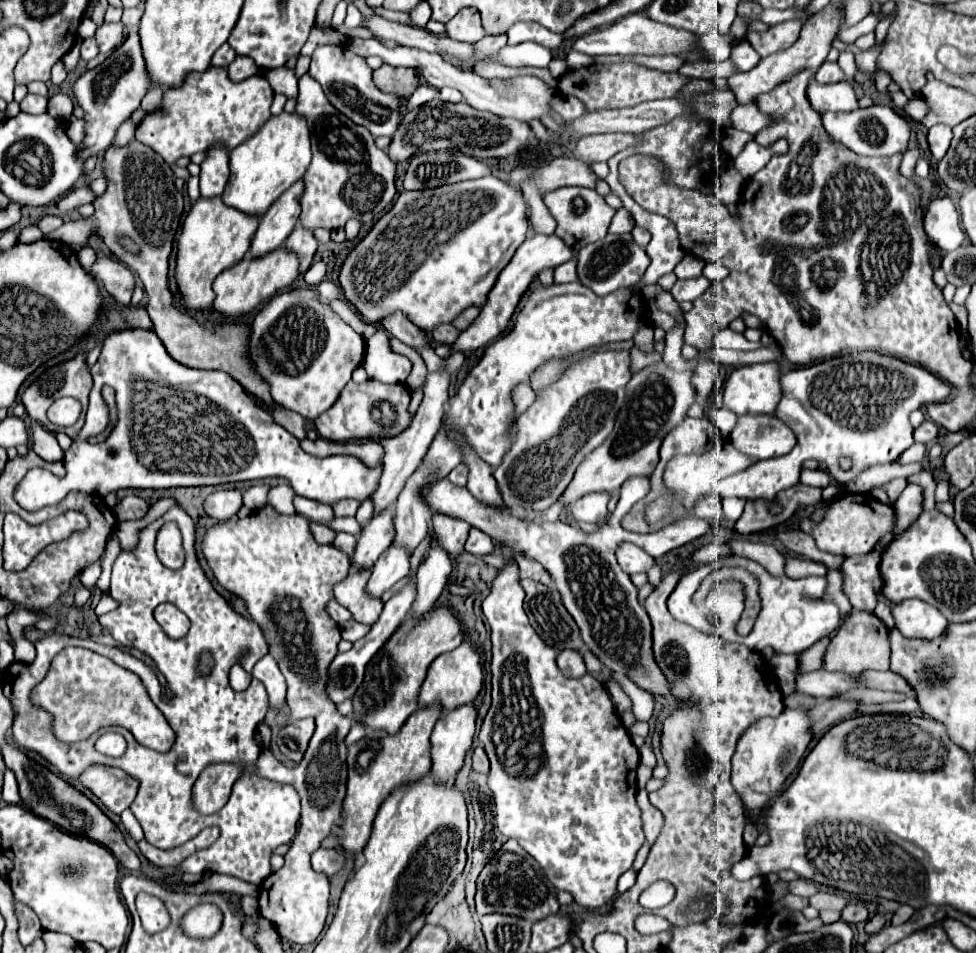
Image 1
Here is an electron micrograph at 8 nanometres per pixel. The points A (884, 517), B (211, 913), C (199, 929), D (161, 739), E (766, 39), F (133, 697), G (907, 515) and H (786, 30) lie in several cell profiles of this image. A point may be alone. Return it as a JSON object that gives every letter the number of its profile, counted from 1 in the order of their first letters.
{"A":1,"B":2,"C":2,"D":3,"E":4,"F":3,"G":5,"H":4}

